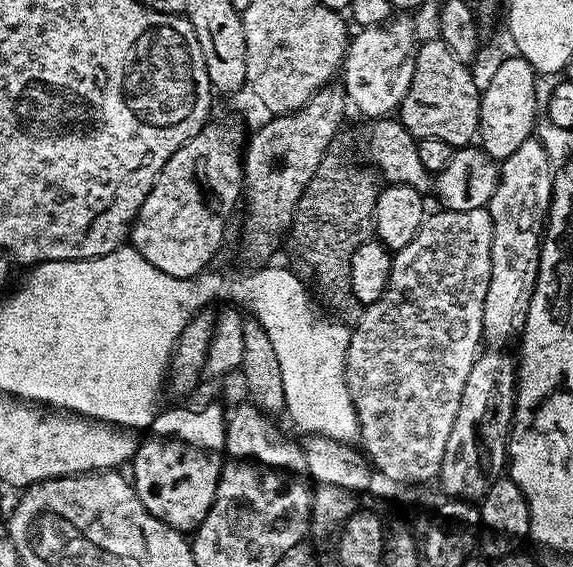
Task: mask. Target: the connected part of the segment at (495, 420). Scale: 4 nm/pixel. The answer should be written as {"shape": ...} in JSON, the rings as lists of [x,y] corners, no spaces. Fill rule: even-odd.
{"shape":[[[484,350],[470,366],[466,386],[462,386],[462,402],[458,402],[458,414],[454,414],[454,426],[450,426],[446,454],[442,454],[438,485],[445,497],[479,501],[497,475],[496,468],[505,467],[512,417],[516,415],[518,379],[517,361],[508,354],[504,350]]]}

